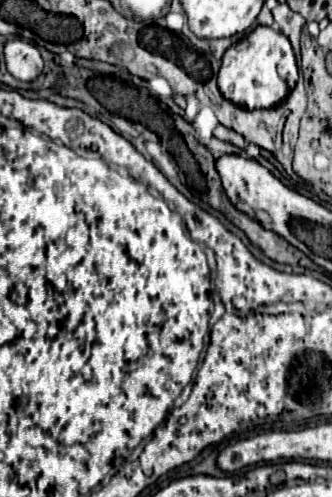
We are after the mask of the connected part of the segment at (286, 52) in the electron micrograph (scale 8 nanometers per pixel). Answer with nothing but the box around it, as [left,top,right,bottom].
[218,24,298,110]

